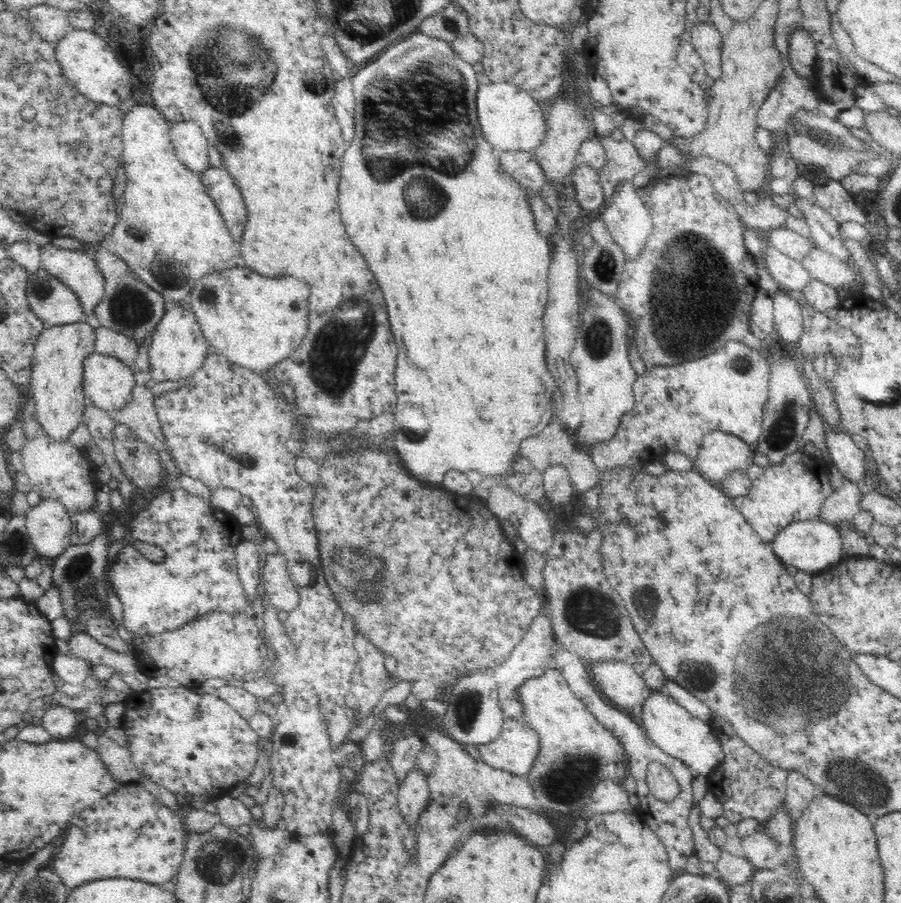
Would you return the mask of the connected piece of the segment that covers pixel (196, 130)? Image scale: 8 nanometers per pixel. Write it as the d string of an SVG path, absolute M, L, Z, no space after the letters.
M196 122L170 123L170 142L174 145L174 154L188 169L202 174L208 160L208 138Z

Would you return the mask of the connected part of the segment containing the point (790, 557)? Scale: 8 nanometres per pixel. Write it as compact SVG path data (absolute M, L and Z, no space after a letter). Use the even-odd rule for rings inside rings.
M818 518L790 523L790 526L782 528L774 536L770 545L774 554L778 555L778 559L792 571L804 571L813 576L826 572L827 569L846 558L838 524L820 521Z

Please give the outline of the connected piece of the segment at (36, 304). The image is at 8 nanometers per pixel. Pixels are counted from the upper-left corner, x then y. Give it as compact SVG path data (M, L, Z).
M42 267L28 274L26 298L30 309L45 327L85 321L78 295Z

